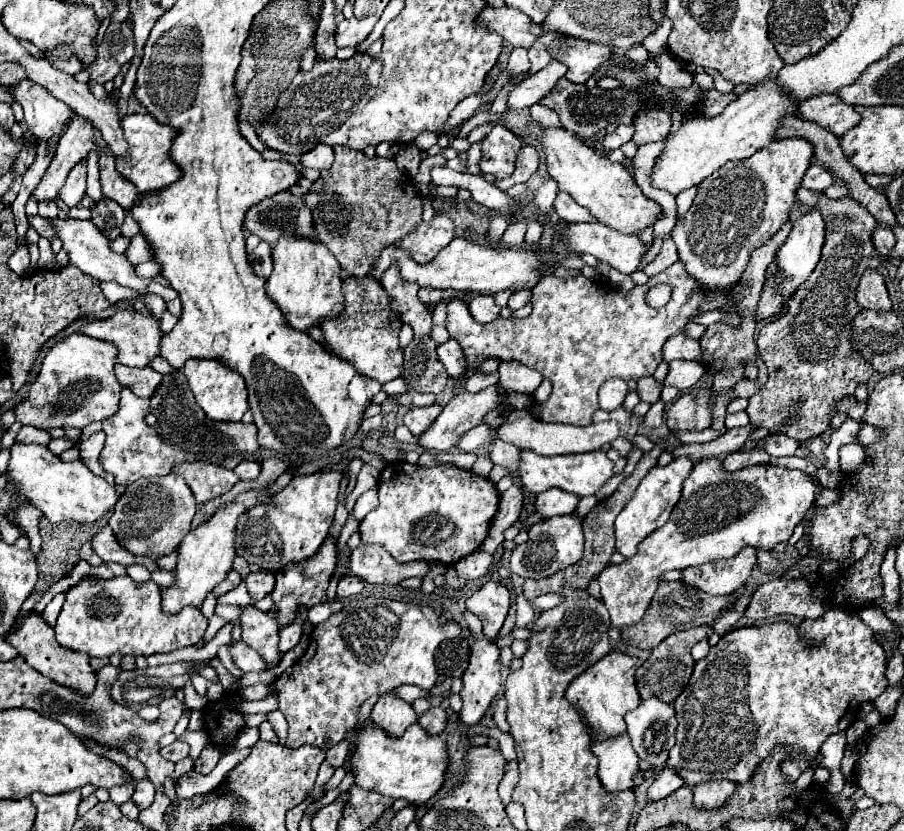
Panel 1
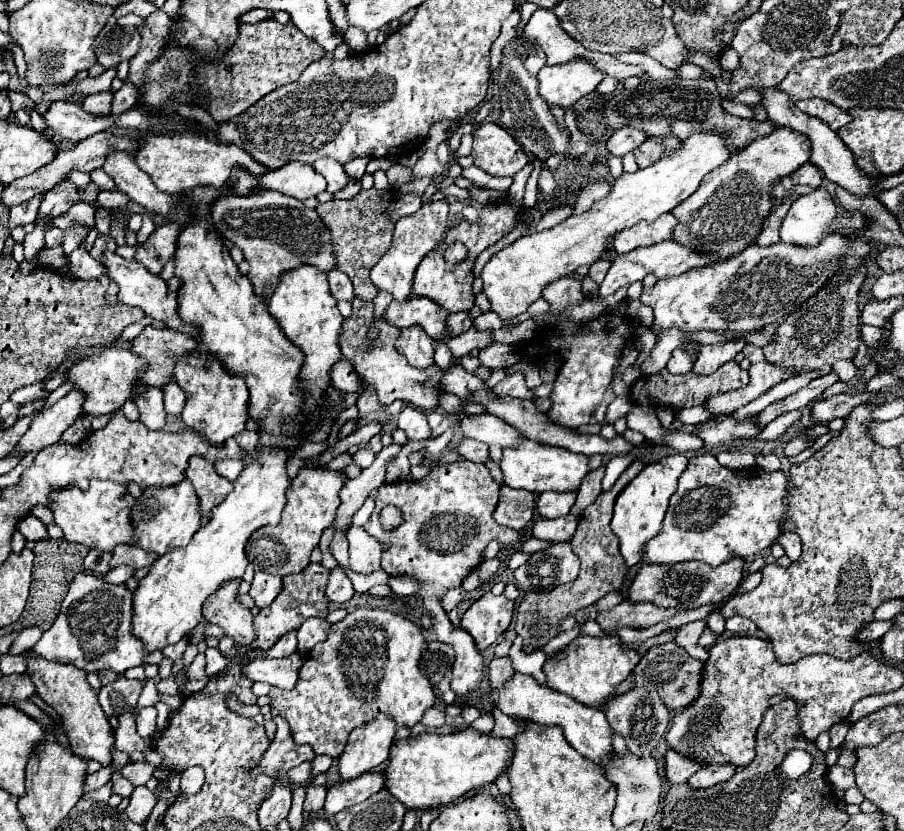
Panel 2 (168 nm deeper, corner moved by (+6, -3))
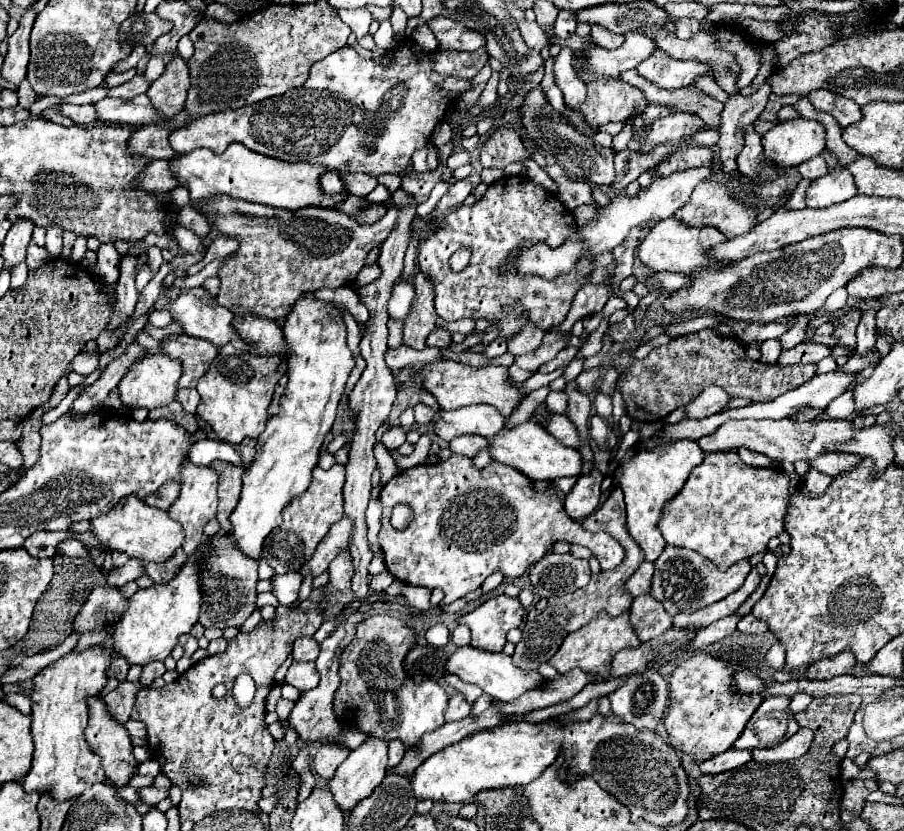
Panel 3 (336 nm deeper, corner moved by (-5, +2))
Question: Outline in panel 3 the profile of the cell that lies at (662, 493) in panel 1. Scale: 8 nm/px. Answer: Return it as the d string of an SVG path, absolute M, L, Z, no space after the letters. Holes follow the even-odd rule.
M680 439L680 441L656 445L654 449L638 449L634 455L624 459L618 485L624 491L628 531L636 539L636 543L642 547L646 561L654 561L666 545L662 533L658 531L662 507L682 489L690 471L702 461L704 461L704 453L698 447L698 443L692 439Z

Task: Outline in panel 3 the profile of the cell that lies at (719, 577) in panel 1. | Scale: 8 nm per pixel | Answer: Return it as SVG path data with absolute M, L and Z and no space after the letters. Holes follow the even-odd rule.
M666 545L662 555L654 561L654 577L652 577L652 597L656 597L666 613L694 613L706 605L712 605L726 595L738 591L750 573L750 561L738 561L728 571L718 571L716 565L710 565L700 553Z

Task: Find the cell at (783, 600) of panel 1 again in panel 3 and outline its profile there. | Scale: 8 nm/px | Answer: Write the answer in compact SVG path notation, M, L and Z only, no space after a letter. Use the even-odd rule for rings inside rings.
M748 613L748 615L744 615L740 619L738 631L742 631L742 633L758 633L760 635L760 633L766 633L768 631L768 625L766 625L766 621L760 621L752 613Z

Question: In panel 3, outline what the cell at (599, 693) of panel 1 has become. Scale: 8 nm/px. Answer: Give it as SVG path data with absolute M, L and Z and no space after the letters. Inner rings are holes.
M602 611L594 619L590 619L586 625L582 625L578 631L568 633L568 637L562 641L560 649L550 659L550 665L558 673L566 673L566 671L572 671L574 667L580 667L580 669L586 669L590 673L598 673L600 677L604 677L606 675L606 665L610 663L610 657L614 657L614 653L618 649L634 647L638 643L640 643L640 639L638 639L638 635L634 633L634 629L630 625L630 613L628 611L618 615L618 617L610 617Z

